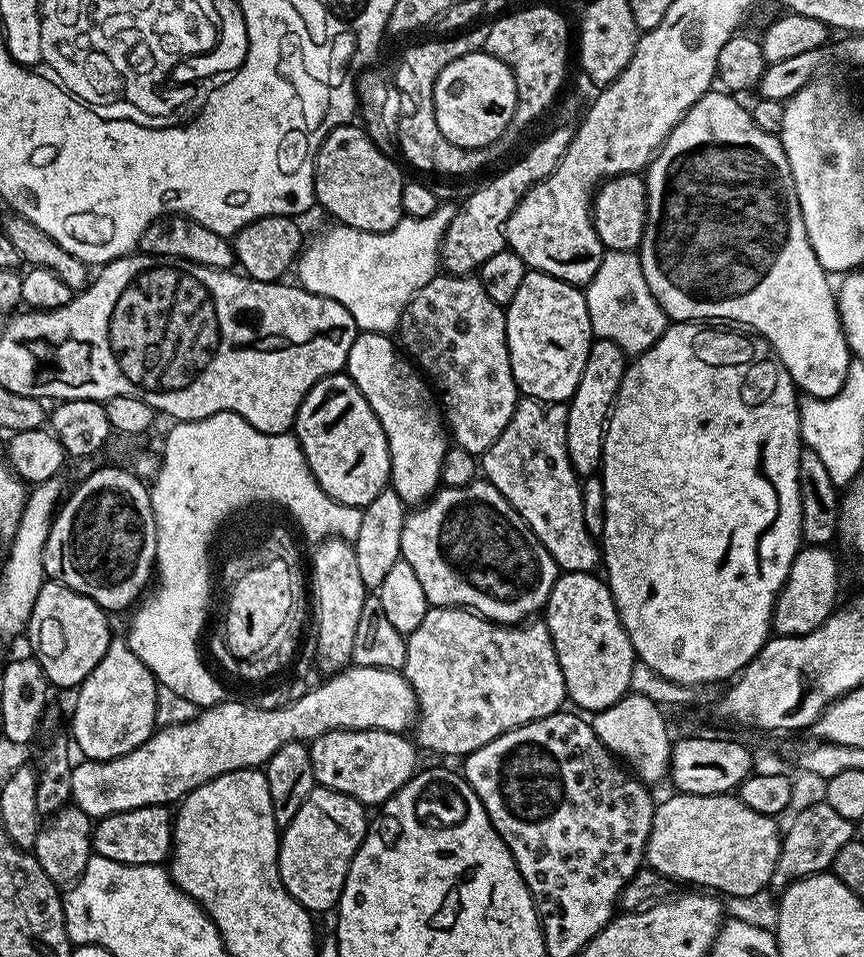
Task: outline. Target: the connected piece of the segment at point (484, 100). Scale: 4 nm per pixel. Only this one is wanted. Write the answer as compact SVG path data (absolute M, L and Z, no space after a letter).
M486 50L465 52L446 65L430 95L438 130L459 148L484 148L495 142L508 131L515 105L516 83L511 70Z

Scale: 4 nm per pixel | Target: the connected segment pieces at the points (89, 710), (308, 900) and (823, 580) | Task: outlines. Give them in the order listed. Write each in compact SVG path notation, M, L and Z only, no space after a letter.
M113 642L109 644L102 662L94 666L94 670L85 678L75 693L76 705L72 708L72 732L71 739L80 747L80 756L90 760L110 760L126 755L136 747L142 746L151 738L156 722L156 693L158 685L154 674L134 654L134 650L128 648L127 643Z
M317 786L308 795L306 802L302 802L302 810L294 814L294 822L283 828L280 837L280 881L284 883L288 893L308 912L319 914L328 912L331 908L333 911L339 905L352 859L368 832L370 816L364 812L367 812L365 805L352 796Z
M804 546L796 553L794 562L790 566L790 574L786 578L784 587L780 589L776 597L776 607L772 610L772 627L777 636L801 636L818 630L826 622L826 618L832 615L837 607L836 595L840 592L840 568L836 565L834 557L828 553L824 546Z

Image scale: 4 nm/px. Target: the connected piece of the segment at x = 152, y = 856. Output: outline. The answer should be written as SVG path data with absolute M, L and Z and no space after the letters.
M165 805L110 814L95 821L92 830L92 851L110 862L123 864L164 864L172 851L173 813Z

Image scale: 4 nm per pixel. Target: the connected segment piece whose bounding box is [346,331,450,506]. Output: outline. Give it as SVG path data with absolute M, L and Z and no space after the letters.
M361 331L354 346L350 346L346 375L356 383L358 390L362 390L366 402L370 402L382 430L388 436L388 449L392 459L391 488L404 499L405 505L419 506L425 503L441 487L442 458L450 447L449 433L434 403L434 392L427 379L417 371L413 361L401 351L391 335L365 331Z

